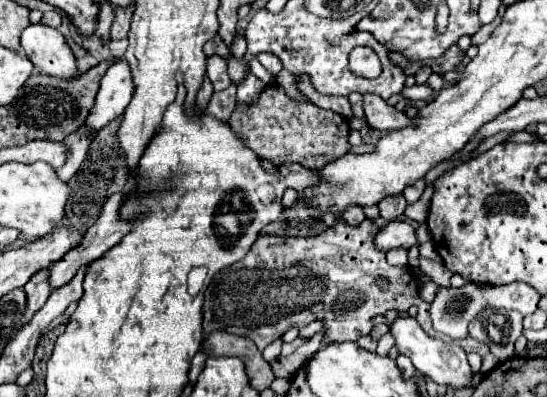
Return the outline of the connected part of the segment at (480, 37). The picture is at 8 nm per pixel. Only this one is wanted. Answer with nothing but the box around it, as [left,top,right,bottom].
[471,17,501,45]

